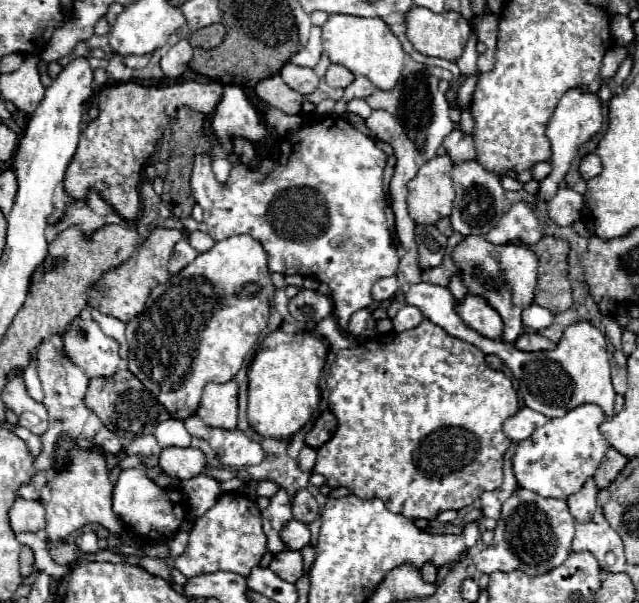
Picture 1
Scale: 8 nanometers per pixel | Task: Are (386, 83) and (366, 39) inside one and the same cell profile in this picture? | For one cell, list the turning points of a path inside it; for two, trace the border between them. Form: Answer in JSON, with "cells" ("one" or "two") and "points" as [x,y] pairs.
{"cells":"one","points":[[373,62]]}

